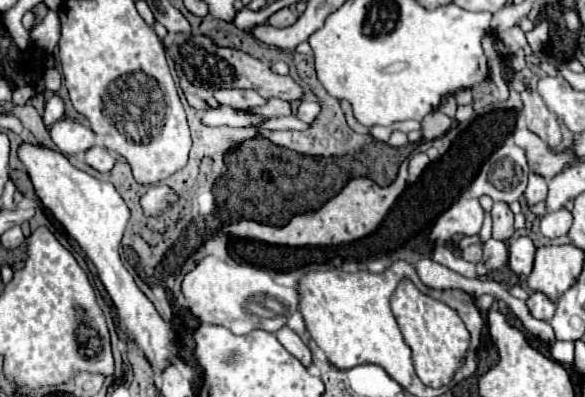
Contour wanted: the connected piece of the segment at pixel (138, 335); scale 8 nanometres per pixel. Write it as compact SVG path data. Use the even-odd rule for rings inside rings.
M22 144L18 150L22 164L26 166L34 190L42 204L54 214L54 218L66 228L66 232L80 244L86 256L94 262L98 276L112 298L120 320L124 322L130 338L144 352L146 360L152 364L156 372L164 372L168 366L176 362L176 354L170 344L174 342L172 328L160 318L154 304L140 292L132 274L124 268L120 260L120 240L124 236L130 210L124 204L122 196L110 182L102 182L78 168L74 168L68 158L60 152L54 152L44 146Z

